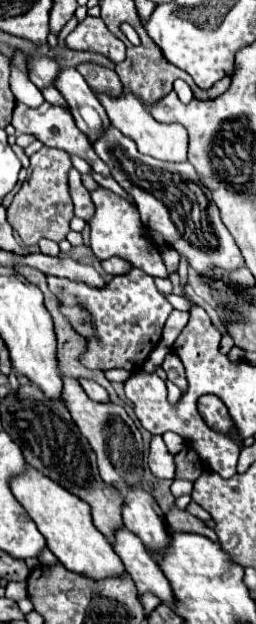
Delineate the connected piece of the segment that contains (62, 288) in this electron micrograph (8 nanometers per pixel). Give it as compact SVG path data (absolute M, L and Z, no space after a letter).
M137 269L113 277L113 281L107 283L103 289L91 289L83 283L69 283L65 279L57 279L51 275L47 275L47 285L55 295L61 297L63 303L85 305L91 313L97 337L87 343L87 353L81 357L81 363L89 369L141 369L149 353L157 347L163 325L173 311L171 303L157 291L153 277Z

